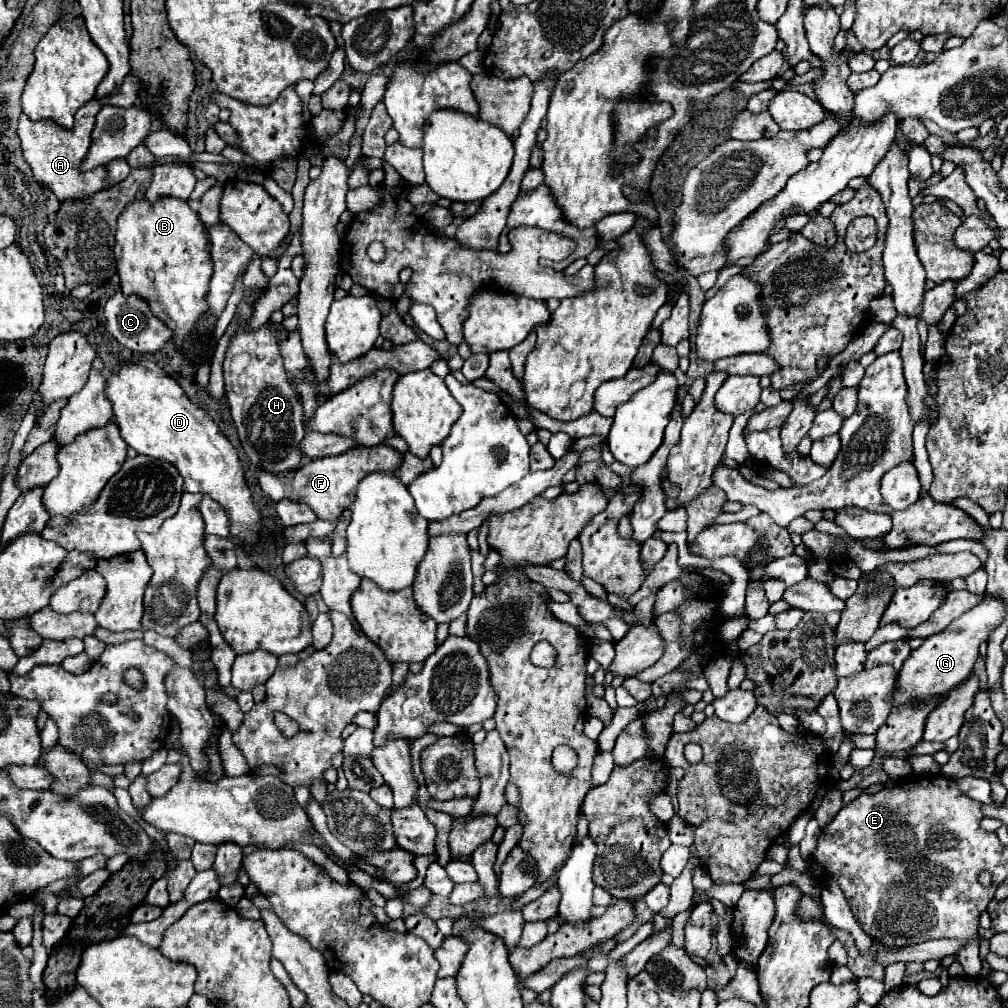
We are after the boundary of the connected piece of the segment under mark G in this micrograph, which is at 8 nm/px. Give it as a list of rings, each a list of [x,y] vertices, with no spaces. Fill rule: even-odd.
[[[985,594],[979,604],[967,610],[963,616],[955,618],[945,630],[925,638],[925,642],[917,650],[913,650],[901,666],[897,682],[901,682],[903,690],[893,690],[893,706],[903,704],[905,700],[925,700],[941,696],[959,682],[963,682],[973,670],[981,642],[985,642],[991,636],[991,632],[1003,622],[1005,612],[1005,602],[999,596]]]

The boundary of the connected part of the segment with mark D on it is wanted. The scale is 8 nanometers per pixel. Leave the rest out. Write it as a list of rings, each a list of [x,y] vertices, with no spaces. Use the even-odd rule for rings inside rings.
[[[135,360],[119,366],[119,370],[107,378],[105,394],[113,402],[115,422],[127,446],[137,454],[173,462],[185,480],[185,490],[209,494],[215,502],[227,508],[233,522],[231,536],[241,538],[245,544],[257,540],[261,516],[245,486],[237,450],[209,414],[195,406],[173,378],[169,378],[155,362],[147,362],[145,368],[143,362]]]

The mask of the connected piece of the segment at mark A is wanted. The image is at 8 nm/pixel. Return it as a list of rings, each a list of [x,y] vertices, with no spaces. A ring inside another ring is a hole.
[[[89,100],[77,112],[77,126],[73,130],[61,130],[61,126],[53,126],[53,122],[33,122],[21,114],[19,118],[19,138],[25,162],[31,166],[33,176],[39,186],[49,188],[61,202],[87,198],[89,194],[101,192],[107,186],[107,168],[97,166],[89,172],[81,170],[81,162],[91,146],[91,132],[95,126],[95,116],[101,110],[101,102]]]

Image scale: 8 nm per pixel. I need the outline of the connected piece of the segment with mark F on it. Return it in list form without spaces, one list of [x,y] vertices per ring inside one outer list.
[[[379,444],[379,446],[355,446],[339,456],[327,456],[321,460],[311,460],[303,466],[299,466],[297,470],[291,472],[281,472],[281,474],[273,474],[267,470],[261,470],[257,480],[261,490],[265,492],[265,496],[269,496],[273,502],[279,502],[283,498],[293,500],[293,502],[301,502],[307,504],[319,520],[329,520],[335,522],[339,518],[339,514],[351,506],[353,498],[355,498],[355,488],[357,482],[363,478],[363,474],[369,474],[373,470],[397,470],[401,466],[401,458],[403,454],[399,454],[395,448],[387,446],[387,444]]]

